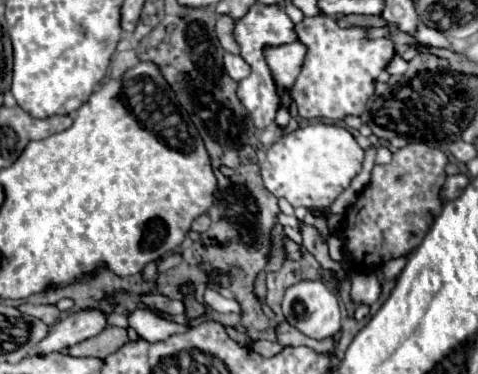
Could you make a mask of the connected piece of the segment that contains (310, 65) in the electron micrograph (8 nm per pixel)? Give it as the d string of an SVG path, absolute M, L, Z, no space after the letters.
M305 17L295 25L297 37L307 45L307 57L303 69L291 89L297 113L303 119L329 119L341 121L347 115L361 115L373 95L373 81L387 67L395 55L391 39L365 39L365 29L349 27L341 29L331 17Z

